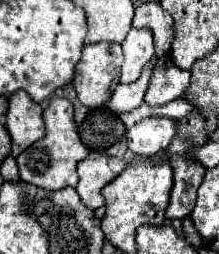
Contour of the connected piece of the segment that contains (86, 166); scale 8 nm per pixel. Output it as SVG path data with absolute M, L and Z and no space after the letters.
M90 154L82 162L78 162L78 176L80 182L76 186L82 202L90 208L96 210L104 204L104 198L100 190L112 182L126 166L132 162L132 158L112 158L104 154Z

